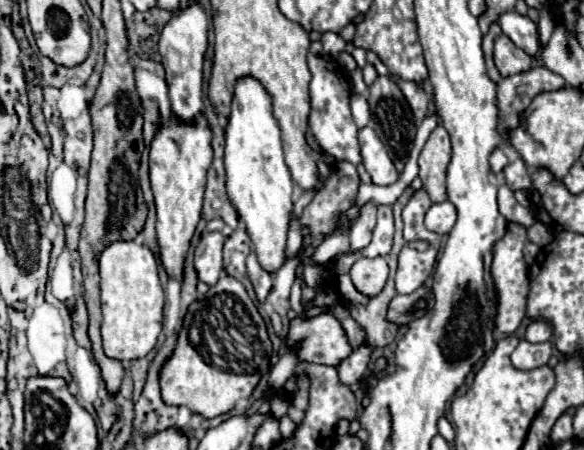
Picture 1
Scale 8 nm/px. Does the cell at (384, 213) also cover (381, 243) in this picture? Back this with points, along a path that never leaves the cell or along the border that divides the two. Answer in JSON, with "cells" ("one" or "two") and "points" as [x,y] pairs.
{"cells":"one","points":[[381,228]]}

